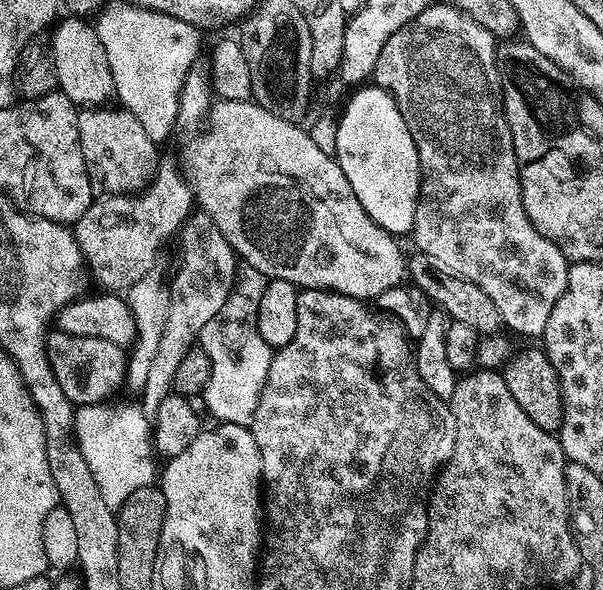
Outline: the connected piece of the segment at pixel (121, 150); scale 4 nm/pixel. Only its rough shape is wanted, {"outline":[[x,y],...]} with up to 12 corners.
{"outline":[[101,104],[78,113],[93,191],[135,195],[157,143],[138,116]]}

